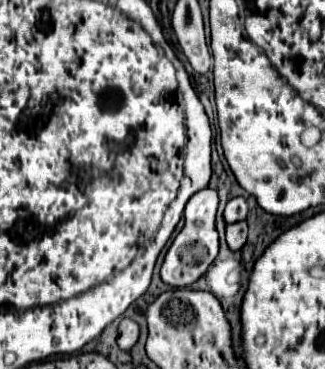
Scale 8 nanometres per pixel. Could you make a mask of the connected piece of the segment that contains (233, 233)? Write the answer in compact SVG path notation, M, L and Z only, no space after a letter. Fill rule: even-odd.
M235 222L227 226L227 244L231 250L241 250L241 246L247 240L247 222Z

